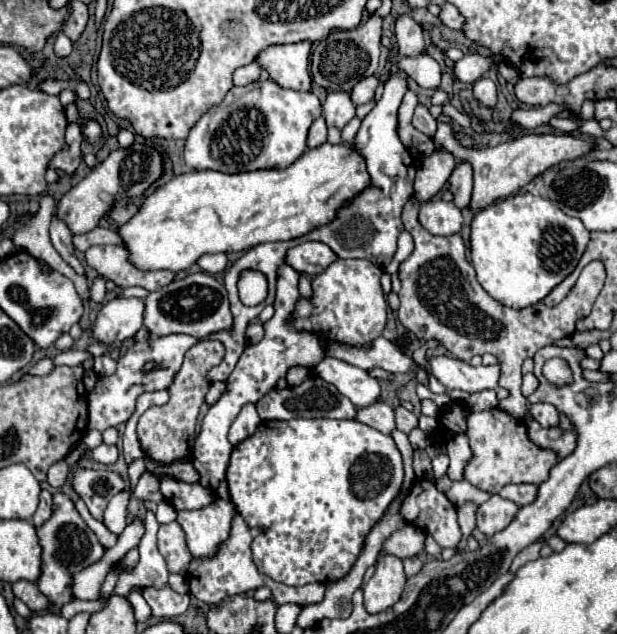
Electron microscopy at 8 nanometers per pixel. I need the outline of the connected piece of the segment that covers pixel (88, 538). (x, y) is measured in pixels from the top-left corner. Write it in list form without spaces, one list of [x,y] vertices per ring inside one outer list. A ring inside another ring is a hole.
[[[54,493],[52,517],[44,525],[36,527],[36,535],[38,535],[38,545],[42,549],[42,567],[40,567],[40,577],[38,577],[36,585],[44,595],[50,597],[52,605],[56,607],[50,611],[58,613],[58,607],[72,601],[72,597],[70,597],[72,573],[98,561],[104,555],[104,547],[98,543],[96,535],[86,527],[86,523],[82,521],[78,511],[74,509],[72,499],[64,493]]]

